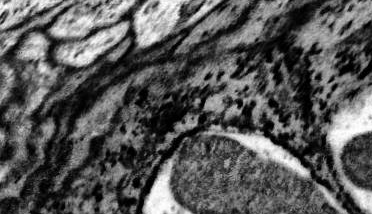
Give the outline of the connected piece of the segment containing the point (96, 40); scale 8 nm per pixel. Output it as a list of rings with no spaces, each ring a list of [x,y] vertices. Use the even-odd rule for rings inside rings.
[[[104,26],[104,28],[96,28],[94,32],[90,32],[86,38],[80,38],[80,40],[58,40],[52,44],[50,48],[50,60],[54,64],[64,64],[64,66],[70,66],[70,68],[86,68],[90,64],[94,64],[96,60],[100,60],[110,48],[114,48],[120,40],[124,38],[124,32],[120,30],[114,30],[112,34],[112,26]]]

